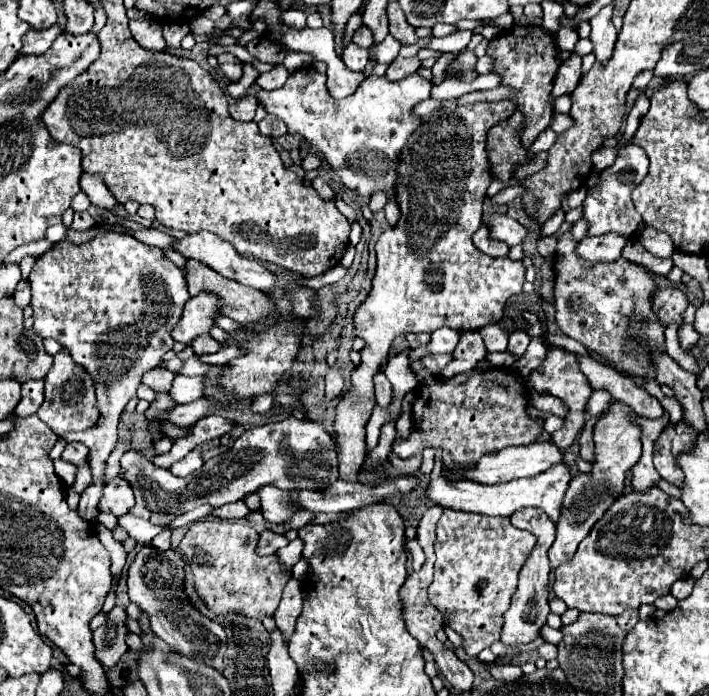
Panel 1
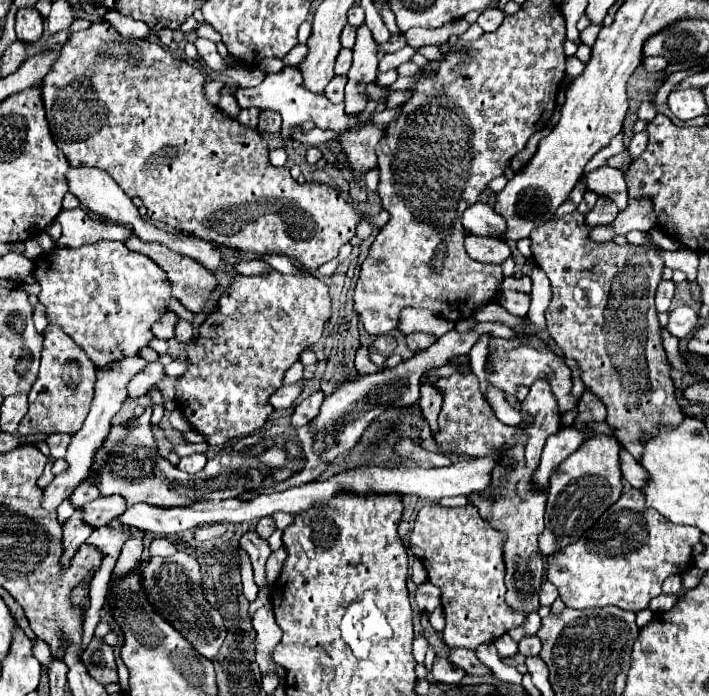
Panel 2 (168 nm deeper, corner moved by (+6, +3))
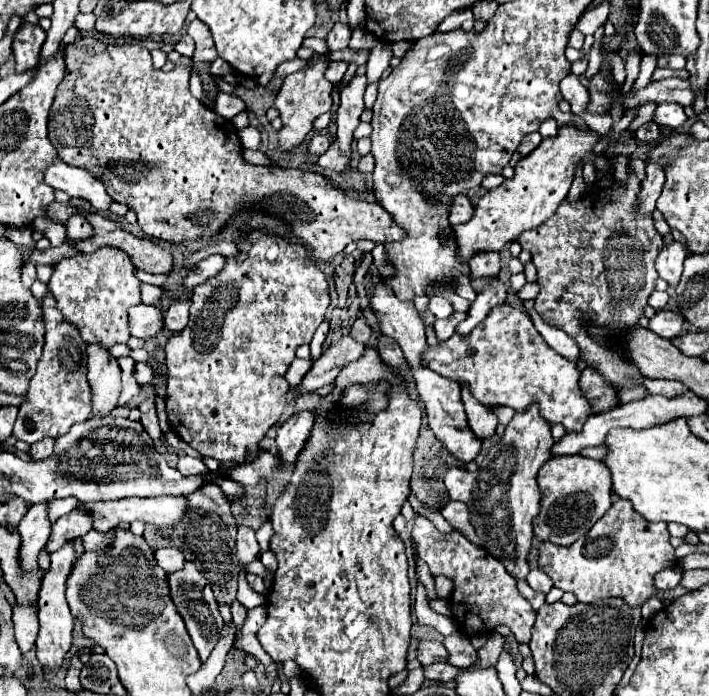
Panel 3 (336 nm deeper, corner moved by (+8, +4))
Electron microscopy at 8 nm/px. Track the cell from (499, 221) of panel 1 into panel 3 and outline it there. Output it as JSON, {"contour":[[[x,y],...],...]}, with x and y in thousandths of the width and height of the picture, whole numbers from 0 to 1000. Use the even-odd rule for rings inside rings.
{"contour":[[[643,280],[640,283],[640,295],[638,295],[638,306],[635,306],[635,320],[638,323],[649,323],[663,318],[669,309],[669,295],[660,289],[657,280]]]}

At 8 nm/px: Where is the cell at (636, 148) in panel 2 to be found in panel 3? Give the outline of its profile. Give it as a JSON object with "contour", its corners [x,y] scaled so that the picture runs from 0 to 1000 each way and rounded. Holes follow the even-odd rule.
{"contour":[[[917,174],[917,177],[897,185],[897,200],[906,203],[906,205],[920,205],[928,197],[931,197],[931,188],[928,188],[928,180],[922,174]]]}

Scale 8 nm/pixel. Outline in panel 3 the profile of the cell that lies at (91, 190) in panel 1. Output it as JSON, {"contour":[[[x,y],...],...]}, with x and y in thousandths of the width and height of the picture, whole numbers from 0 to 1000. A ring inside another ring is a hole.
{"contour":[[[79,228],[79,234],[65,243],[65,263],[82,274],[90,274],[96,283],[121,286],[135,303],[152,303],[158,292],[141,257],[133,257],[133,251],[124,246],[93,237],[85,228]]]}

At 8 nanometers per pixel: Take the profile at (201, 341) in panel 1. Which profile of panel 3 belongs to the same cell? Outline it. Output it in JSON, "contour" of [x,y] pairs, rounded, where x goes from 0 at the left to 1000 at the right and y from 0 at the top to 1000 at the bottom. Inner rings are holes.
{"contour":[[[262,435],[243,438],[231,453],[231,464],[234,464],[234,473],[240,473],[243,478],[257,476],[265,464],[265,438]]]}

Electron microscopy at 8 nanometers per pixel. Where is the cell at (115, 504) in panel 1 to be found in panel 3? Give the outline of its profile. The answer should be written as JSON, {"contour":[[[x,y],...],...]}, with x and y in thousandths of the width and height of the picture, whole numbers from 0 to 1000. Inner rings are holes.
{"contour":[[[116,728],[99,734],[99,740],[85,743],[76,754],[73,754],[73,769],[65,780],[68,792],[79,792],[85,789],[93,777],[107,774],[107,772],[118,772],[124,763],[133,760],[133,746],[127,746],[127,740],[121,740],[116,734]]]}

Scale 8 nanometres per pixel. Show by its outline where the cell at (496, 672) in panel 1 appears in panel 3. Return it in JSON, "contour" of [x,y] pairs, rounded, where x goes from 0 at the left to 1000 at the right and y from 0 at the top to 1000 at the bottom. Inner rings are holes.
{"contour":[[[592,921],[590,950],[595,955],[606,955],[612,950],[629,950],[629,930],[621,921]]]}

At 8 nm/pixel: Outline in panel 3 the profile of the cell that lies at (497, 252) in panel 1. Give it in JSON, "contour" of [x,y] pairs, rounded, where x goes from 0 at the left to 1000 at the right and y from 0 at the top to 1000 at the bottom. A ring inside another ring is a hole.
{"contour":[[[674,361],[660,375],[666,395],[663,398],[691,398],[705,389],[705,364],[702,361]]]}

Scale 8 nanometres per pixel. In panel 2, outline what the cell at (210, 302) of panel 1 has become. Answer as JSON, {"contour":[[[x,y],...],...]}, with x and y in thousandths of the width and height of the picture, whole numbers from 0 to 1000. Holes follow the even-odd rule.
{"contour":[[[231,448],[231,454],[226,454],[226,460],[223,460],[220,466],[214,466],[212,477],[214,477],[220,486],[228,486],[228,489],[245,486],[245,468],[248,468],[248,460],[251,460],[248,451]]]}

